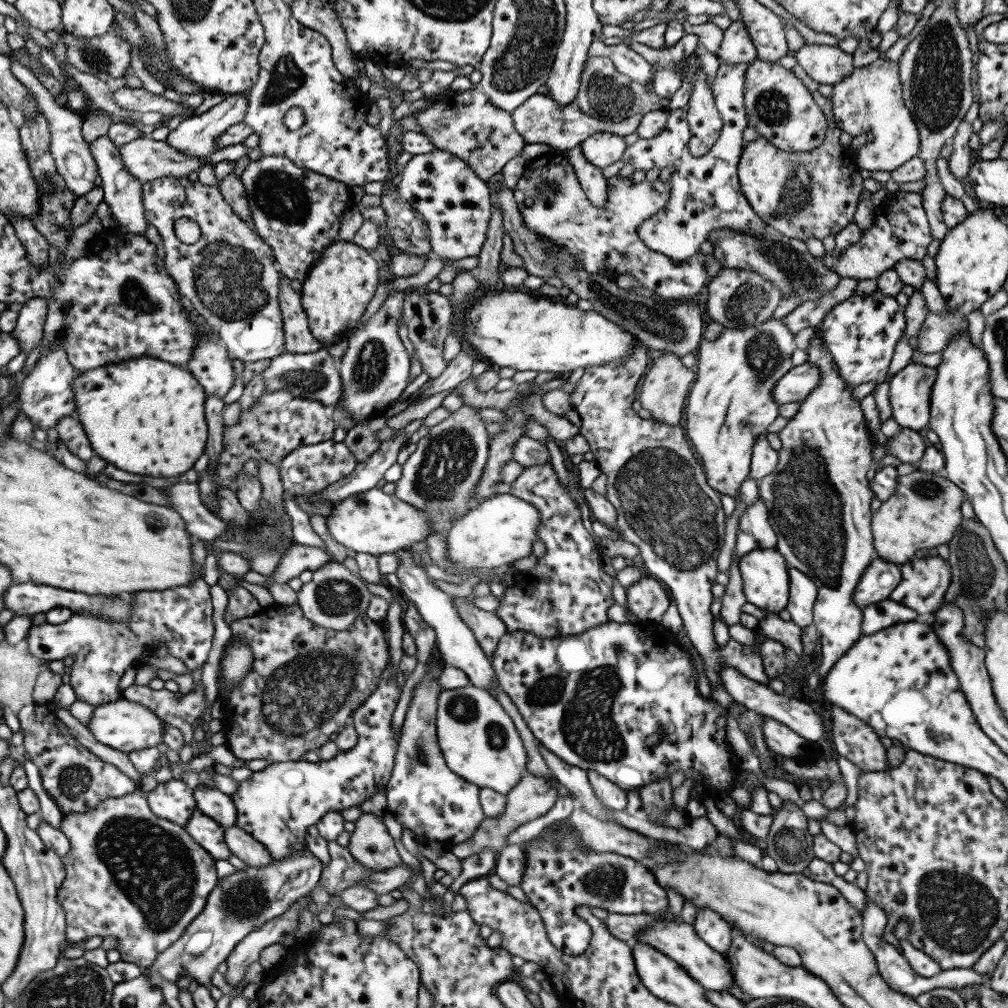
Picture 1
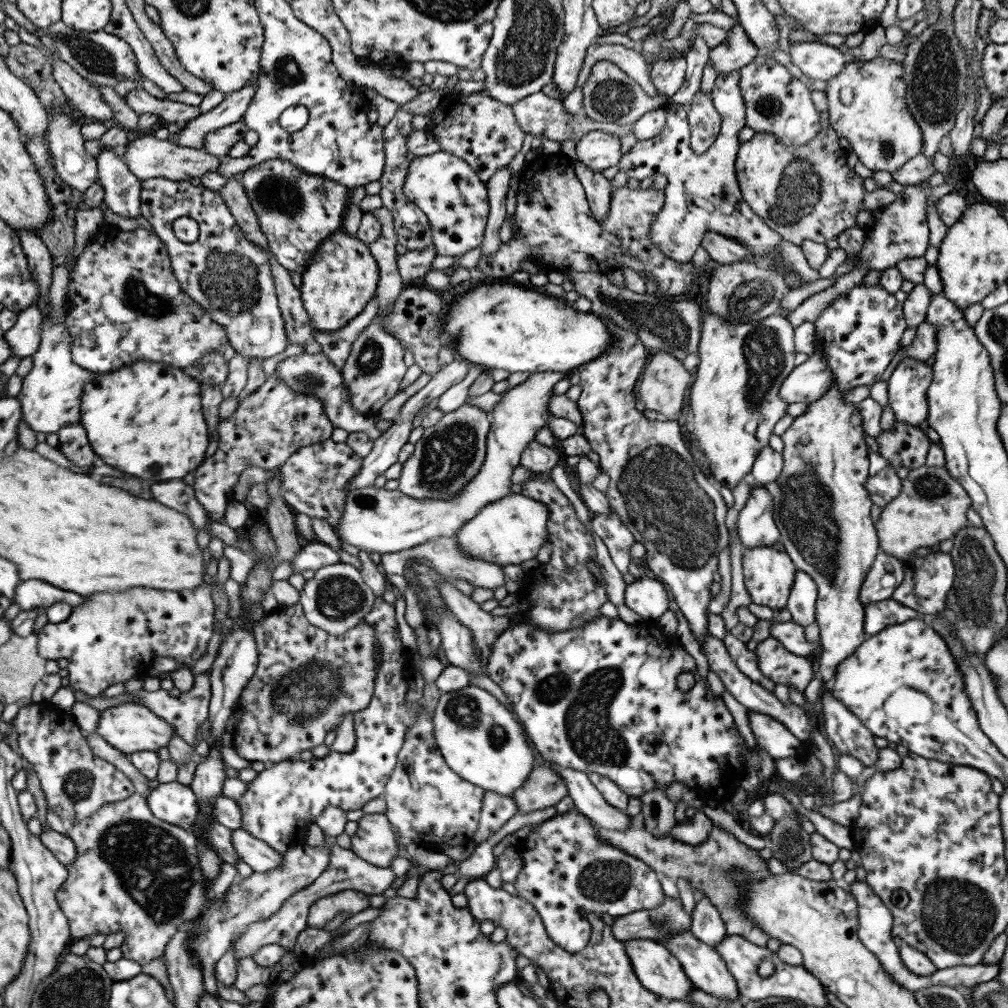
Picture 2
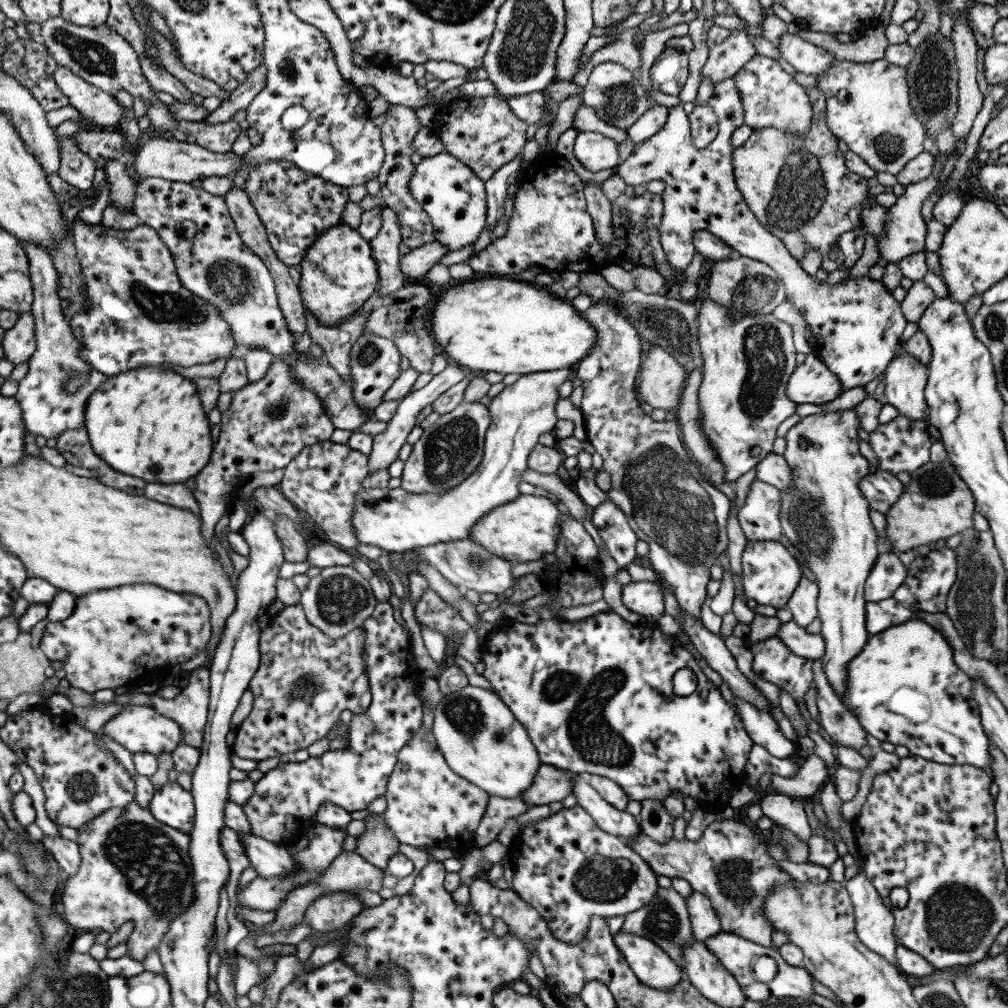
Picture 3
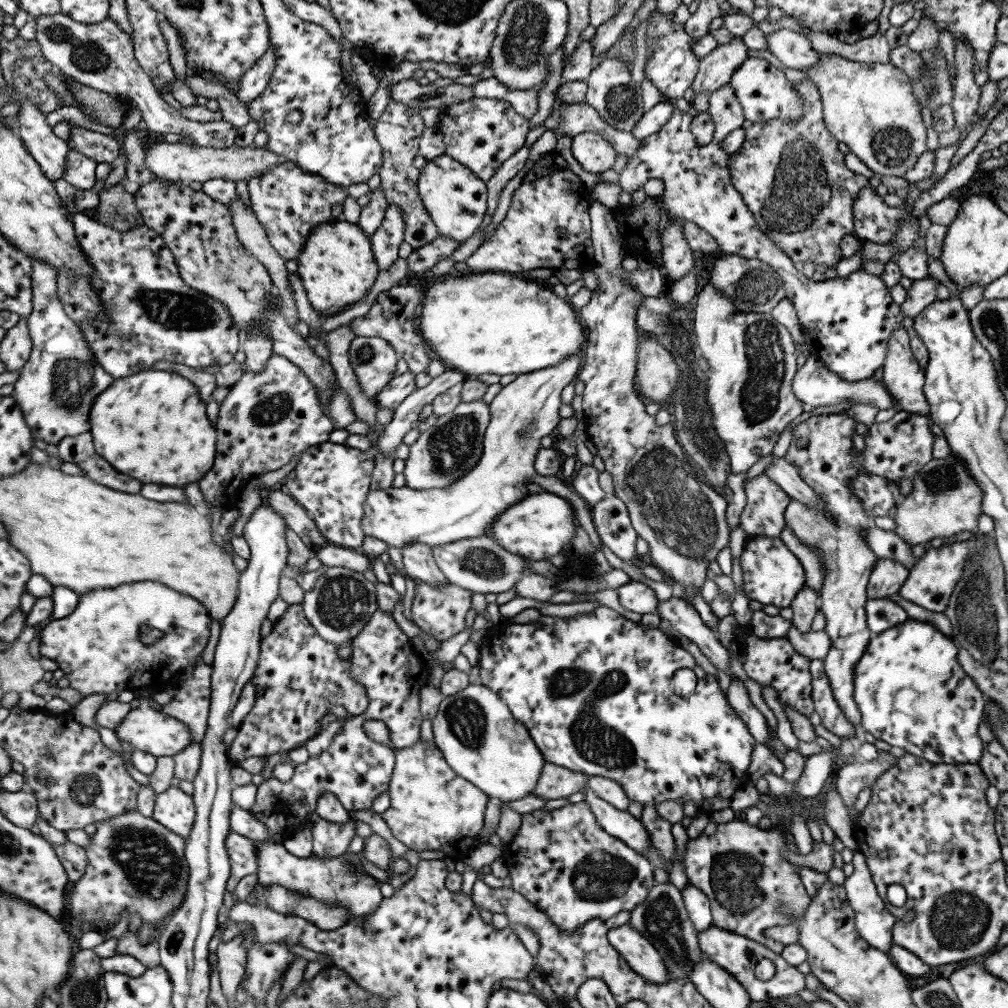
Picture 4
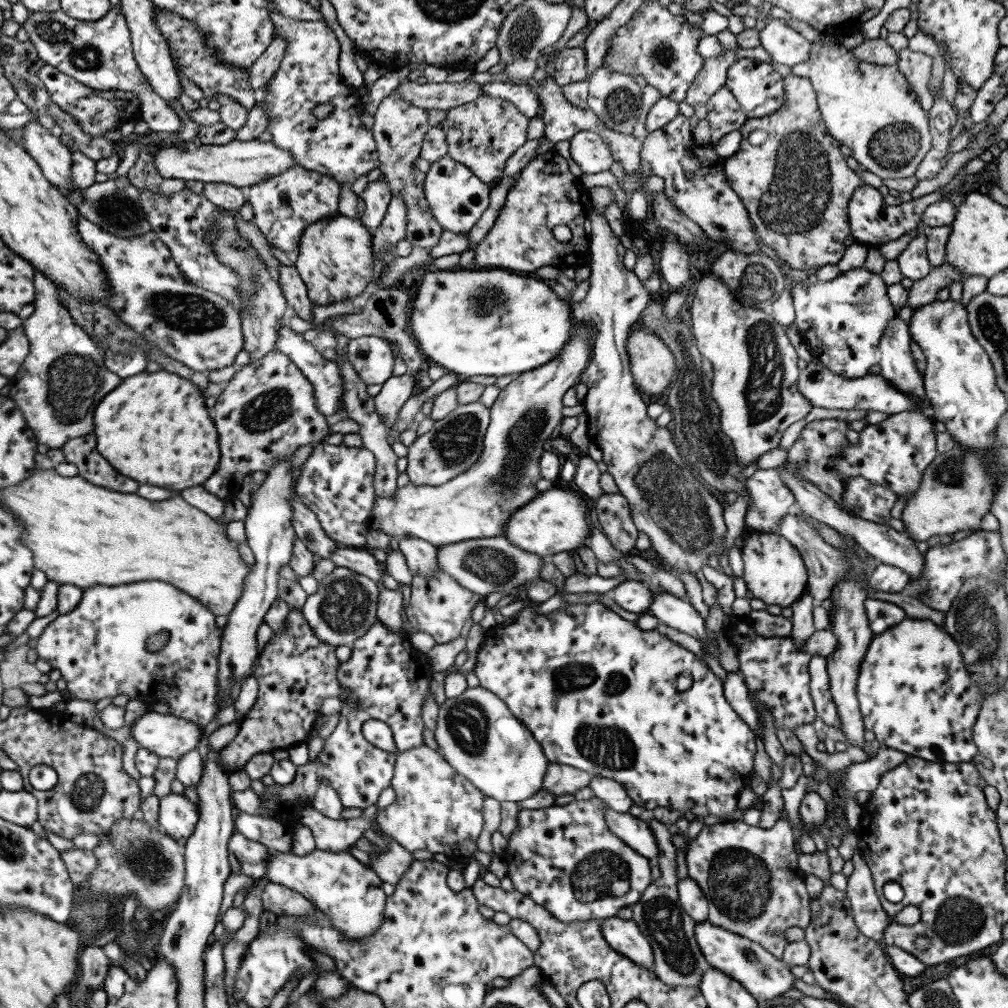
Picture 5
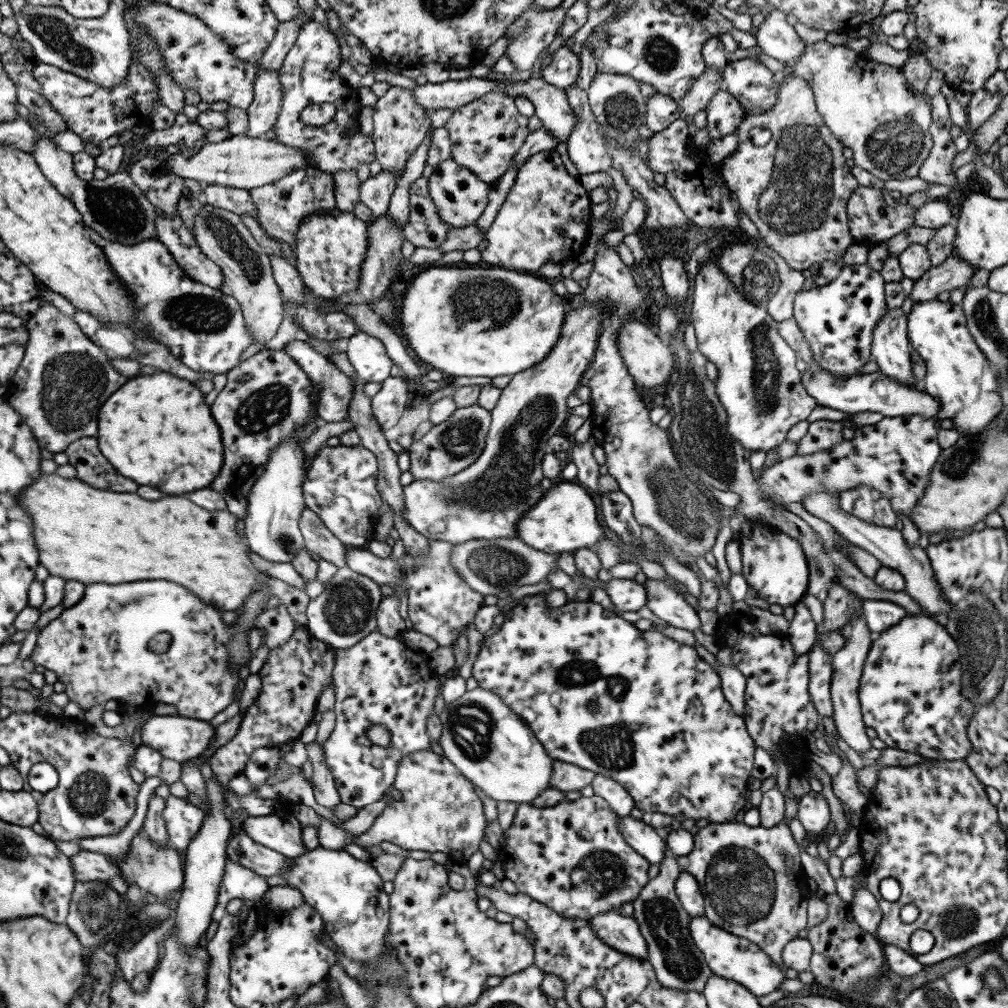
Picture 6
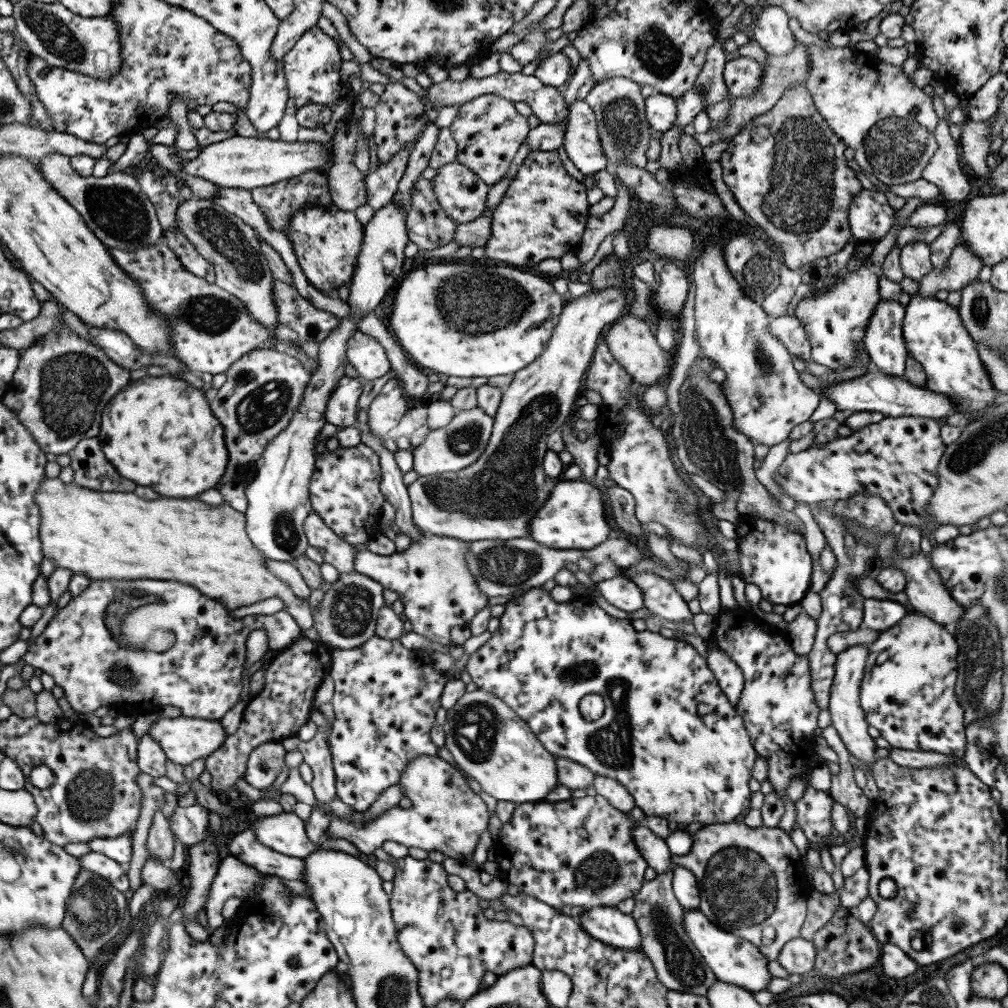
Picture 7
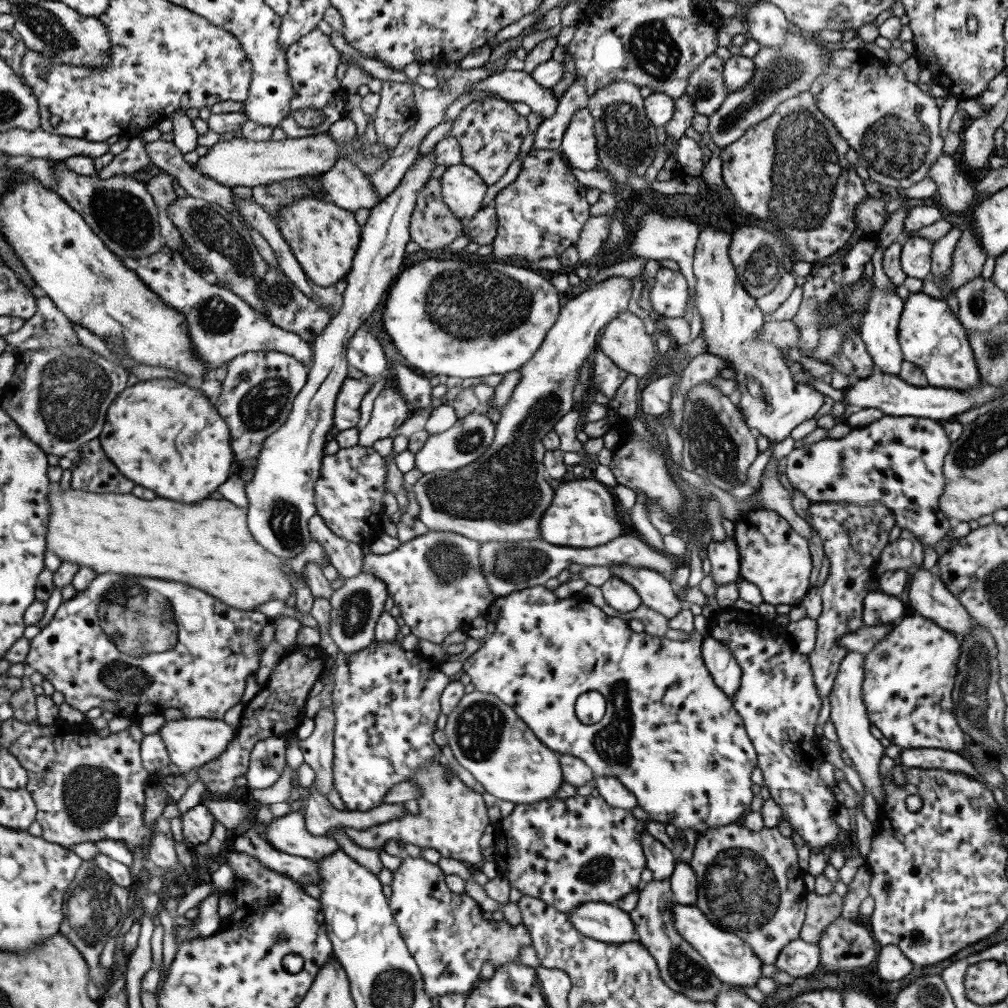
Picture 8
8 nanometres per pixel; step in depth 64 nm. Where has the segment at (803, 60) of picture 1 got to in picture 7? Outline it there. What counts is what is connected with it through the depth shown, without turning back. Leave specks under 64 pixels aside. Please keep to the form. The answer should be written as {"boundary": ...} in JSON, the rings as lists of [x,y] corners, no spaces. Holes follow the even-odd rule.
{"boundary":[[[766,4],[759,13],[749,18],[753,31],[752,40],[767,54],[785,56],[791,48],[795,48],[795,44],[798,44],[787,26],[787,20],[784,10]]]}

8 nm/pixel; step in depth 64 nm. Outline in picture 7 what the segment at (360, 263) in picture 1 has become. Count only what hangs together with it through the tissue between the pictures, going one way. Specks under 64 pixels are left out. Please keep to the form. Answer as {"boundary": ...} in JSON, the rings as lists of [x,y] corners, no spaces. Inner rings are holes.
{"boundary":[[[307,204],[293,214],[285,234],[301,273],[307,283],[319,293],[337,290],[352,280],[363,240],[363,225],[355,219],[353,211],[339,210],[333,204]]]}

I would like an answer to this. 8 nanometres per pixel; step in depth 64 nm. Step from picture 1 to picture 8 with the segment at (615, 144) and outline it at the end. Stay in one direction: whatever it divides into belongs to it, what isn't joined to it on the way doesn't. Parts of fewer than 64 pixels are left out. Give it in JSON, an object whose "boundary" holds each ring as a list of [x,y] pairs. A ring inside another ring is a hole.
{"boundary":[[[581,107],[569,119],[569,124],[563,132],[558,151],[565,156],[565,162],[573,168],[596,170],[598,146],[593,132],[593,117],[589,115],[587,107]]]}

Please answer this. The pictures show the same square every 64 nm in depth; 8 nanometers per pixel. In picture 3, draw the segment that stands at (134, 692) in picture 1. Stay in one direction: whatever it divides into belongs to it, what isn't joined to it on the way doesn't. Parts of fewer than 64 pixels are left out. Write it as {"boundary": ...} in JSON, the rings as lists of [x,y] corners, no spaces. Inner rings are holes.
{"boundary":[[[197,667],[187,672],[186,686],[180,688],[180,692],[177,696],[171,699],[163,699],[156,694],[151,693],[152,698],[151,708],[165,718],[171,719],[177,723],[179,730],[181,730],[181,736],[183,736],[182,744],[191,746],[195,749],[201,747],[202,734],[206,723],[206,716],[208,711],[209,700],[209,685],[208,685],[208,668]]]}

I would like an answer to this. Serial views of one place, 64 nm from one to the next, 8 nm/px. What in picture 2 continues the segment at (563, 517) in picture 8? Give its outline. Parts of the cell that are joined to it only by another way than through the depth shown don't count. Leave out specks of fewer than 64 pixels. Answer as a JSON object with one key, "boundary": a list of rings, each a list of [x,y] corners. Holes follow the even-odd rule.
{"boundary":[[[509,493],[479,509],[467,523],[461,524],[455,533],[458,550],[465,556],[479,558],[503,567],[506,564],[520,564],[535,558],[537,551],[547,543],[547,517],[545,504],[535,502],[519,493]]]}

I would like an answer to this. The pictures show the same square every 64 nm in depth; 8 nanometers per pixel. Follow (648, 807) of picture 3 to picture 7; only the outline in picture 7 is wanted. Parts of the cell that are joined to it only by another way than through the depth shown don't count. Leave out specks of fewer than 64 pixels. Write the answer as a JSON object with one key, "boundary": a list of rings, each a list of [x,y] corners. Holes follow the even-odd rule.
{"boundary":[[[671,862],[667,871],[657,873],[653,880],[643,882],[633,899],[634,905],[630,915],[634,918],[641,937],[640,949],[651,961],[657,980],[669,990],[705,997],[707,989],[715,983],[716,978],[683,930],[681,920],[684,908],[672,892],[672,872],[675,865]]]}

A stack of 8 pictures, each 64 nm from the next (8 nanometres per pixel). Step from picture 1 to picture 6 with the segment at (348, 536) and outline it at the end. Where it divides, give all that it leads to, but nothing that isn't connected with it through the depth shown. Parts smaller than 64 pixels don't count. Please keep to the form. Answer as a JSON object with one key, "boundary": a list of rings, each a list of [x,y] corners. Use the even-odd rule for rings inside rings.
{"boundary":[[[576,300],[579,302],[577,306],[573,306],[570,302],[567,307],[566,316],[563,319],[562,330],[553,349],[551,349],[545,356],[543,360],[539,360],[537,364],[531,365],[531,368],[523,370],[521,372],[515,373],[509,383],[501,389],[499,399],[495,404],[495,407],[490,411],[490,423],[487,435],[485,435],[485,444],[483,445],[483,450],[479,453],[479,456],[461,472],[457,472],[453,476],[447,476],[441,482],[431,482],[431,480],[413,480],[409,484],[403,487],[403,520],[409,524],[415,532],[423,535],[428,541],[429,540],[445,540],[446,542],[452,543],[453,545],[458,543],[466,542],[469,539],[491,539],[491,538],[511,538],[515,537],[515,523],[517,519],[531,508],[531,506],[537,503],[537,500],[543,497],[545,492],[541,488],[540,480],[544,478],[541,472],[541,459],[543,455],[548,450],[546,449],[546,442],[549,436],[553,436],[556,432],[561,430],[561,426],[564,424],[567,414],[567,407],[565,406],[565,398],[570,392],[575,392],[575,389],[579,386],[579,379],[581,375],[585,372],[588,364],[593,359],[593,353],[596,346],[596,339],[598,332],[600,331],[601,319],[606,316],[604,310],[612,309],[599,309],[590,303],[585,303],[581,300]]]}

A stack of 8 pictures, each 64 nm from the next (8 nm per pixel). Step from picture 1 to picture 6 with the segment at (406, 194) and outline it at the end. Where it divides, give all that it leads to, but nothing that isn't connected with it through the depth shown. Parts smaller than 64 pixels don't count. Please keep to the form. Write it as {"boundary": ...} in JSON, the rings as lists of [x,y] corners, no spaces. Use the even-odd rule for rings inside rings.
{"boundary":[[[445,159],[435,165],[427,179],[427,192],[435,204],[441,222],[453,228],[465,228],[474,224],[487,204],[490,185],[479,180],[468,168],[459,166],[454,160]]]}

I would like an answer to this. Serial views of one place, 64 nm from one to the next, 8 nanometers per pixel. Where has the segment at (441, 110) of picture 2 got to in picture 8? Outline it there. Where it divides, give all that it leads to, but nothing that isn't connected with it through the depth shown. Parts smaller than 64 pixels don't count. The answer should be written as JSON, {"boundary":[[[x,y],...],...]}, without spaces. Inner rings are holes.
{"boundary":[[[493,97],[477,99],[463,107],[451,123],[449,134],[461,148],[461,164],[472,168],[487,186],[497,182],[521,147],[523,137],[529,134],[526,118],[515,112],[511,103]]]}

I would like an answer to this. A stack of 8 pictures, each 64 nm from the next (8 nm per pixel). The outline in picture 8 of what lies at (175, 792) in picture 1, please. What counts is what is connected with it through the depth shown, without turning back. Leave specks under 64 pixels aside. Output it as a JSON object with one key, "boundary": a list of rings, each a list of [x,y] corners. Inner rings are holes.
{"boundary":[[[200,802],[179,816],[181,821],[182,840],[190,847],[203,844],[210,836],[213,816]]]}

